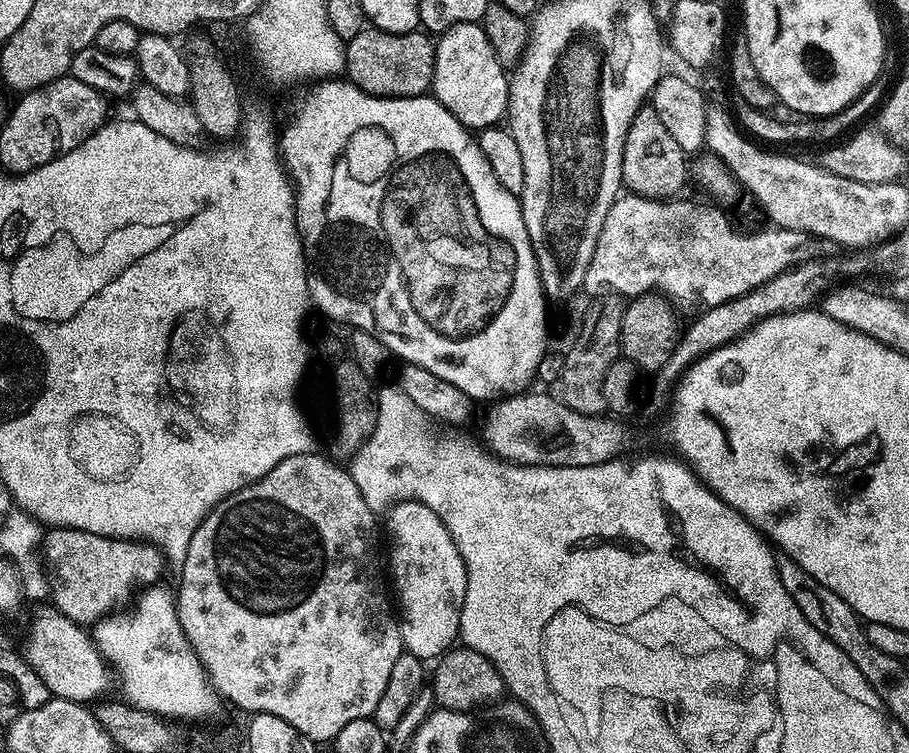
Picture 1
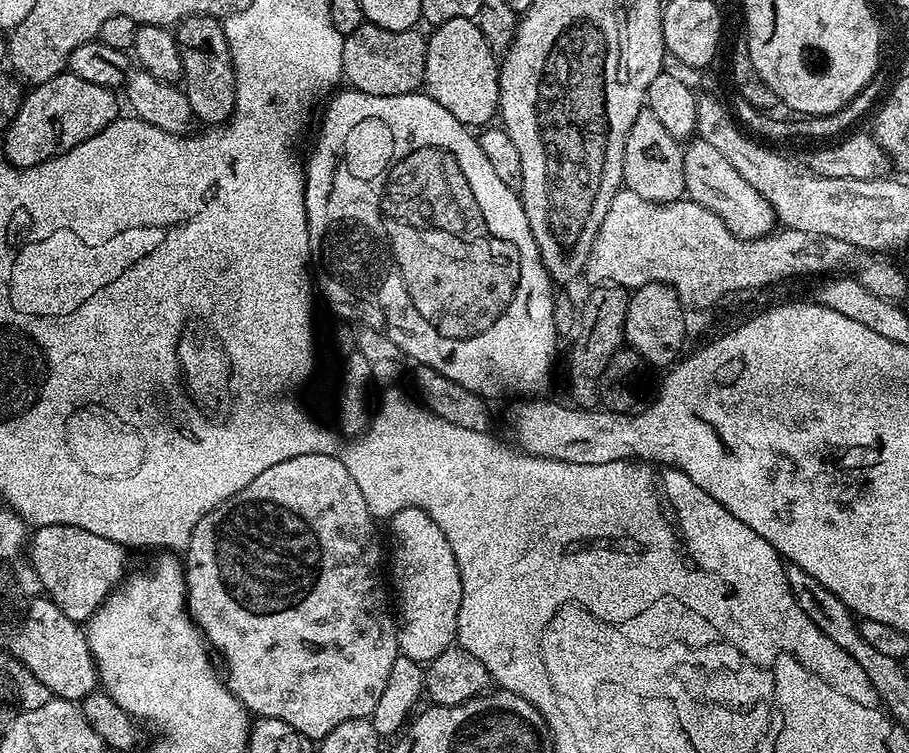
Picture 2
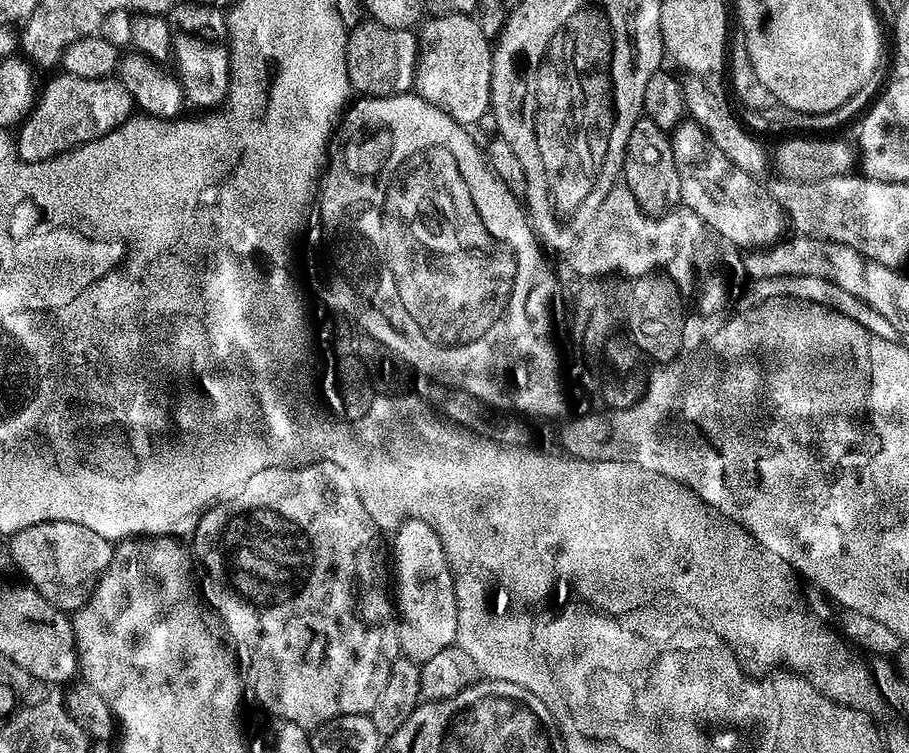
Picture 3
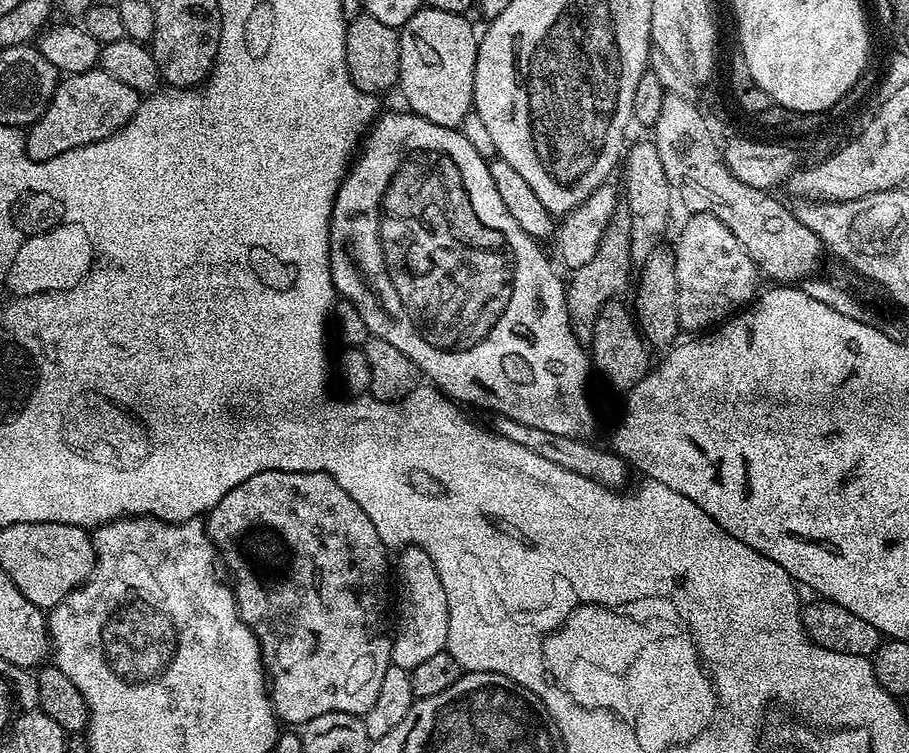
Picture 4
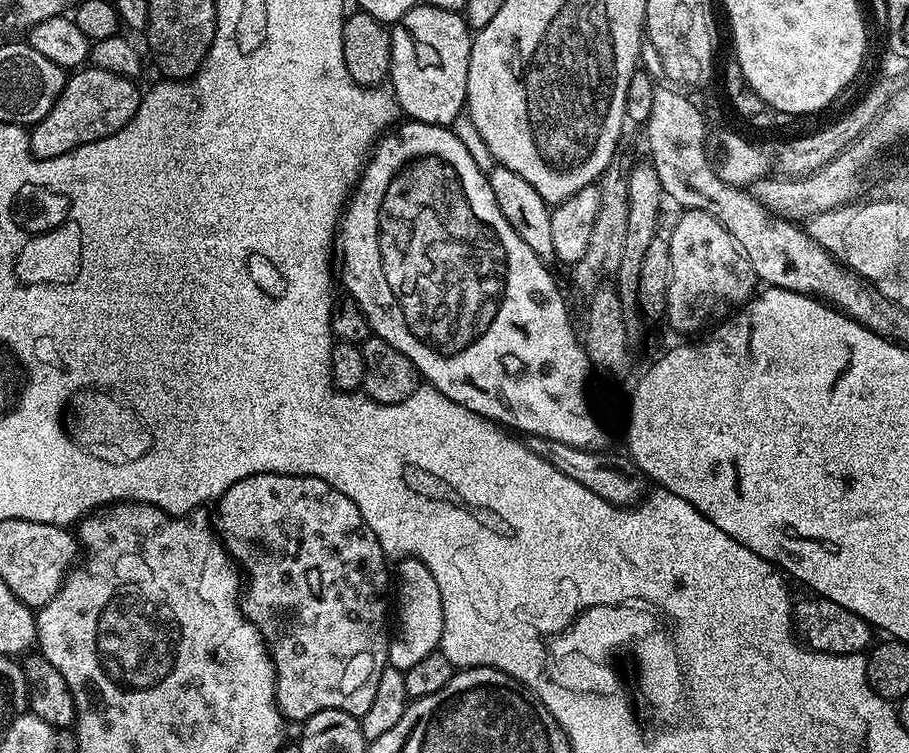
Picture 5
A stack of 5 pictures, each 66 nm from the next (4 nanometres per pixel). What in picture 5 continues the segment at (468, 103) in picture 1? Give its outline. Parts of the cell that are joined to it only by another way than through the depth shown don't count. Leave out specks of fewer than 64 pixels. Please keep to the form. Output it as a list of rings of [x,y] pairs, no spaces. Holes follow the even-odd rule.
[[[417,2],[413,8],[406,10],[406,14],[402,14],[402,18],[391,25],[390,35],[392,38],[392,70],[390,73],[390,91],[396,98],[396,102],[401,113],[404,112],[409,121],[417,120],[423,124],[442,124],[445,126],[455,125],[455,120],[462,116],[466,105],[464,99],[466,98],[466,74],[470,70],[470,50],[472,49],[473,33],[468,27],[467,20],[458,12],[451,12],[450,10],[438,10],[434,6],[430,6],[426,2]]]

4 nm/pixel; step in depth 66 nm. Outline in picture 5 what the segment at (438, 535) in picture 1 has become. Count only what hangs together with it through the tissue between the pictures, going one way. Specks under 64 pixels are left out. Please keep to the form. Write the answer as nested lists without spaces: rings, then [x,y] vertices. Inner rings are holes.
[[[404,558],[399,561],[400,564],[395,565],[394,572],[400,575],[400,585],[395,585],[394,596],[400,599],[400,625],[395,625],[394,635],[388,641],[388,662],[391,667],[397,668],[399,672],[410,670],[410,666],[422,662],[422,658],[426,658],[426,654],[437,651],[440,647],[440,639],[442,638],[442,618],[444,611],[442,610],[442,594],[438,594],[438,582],[434,582],[434,574],[430,574],[430,570],[420,560]]]

